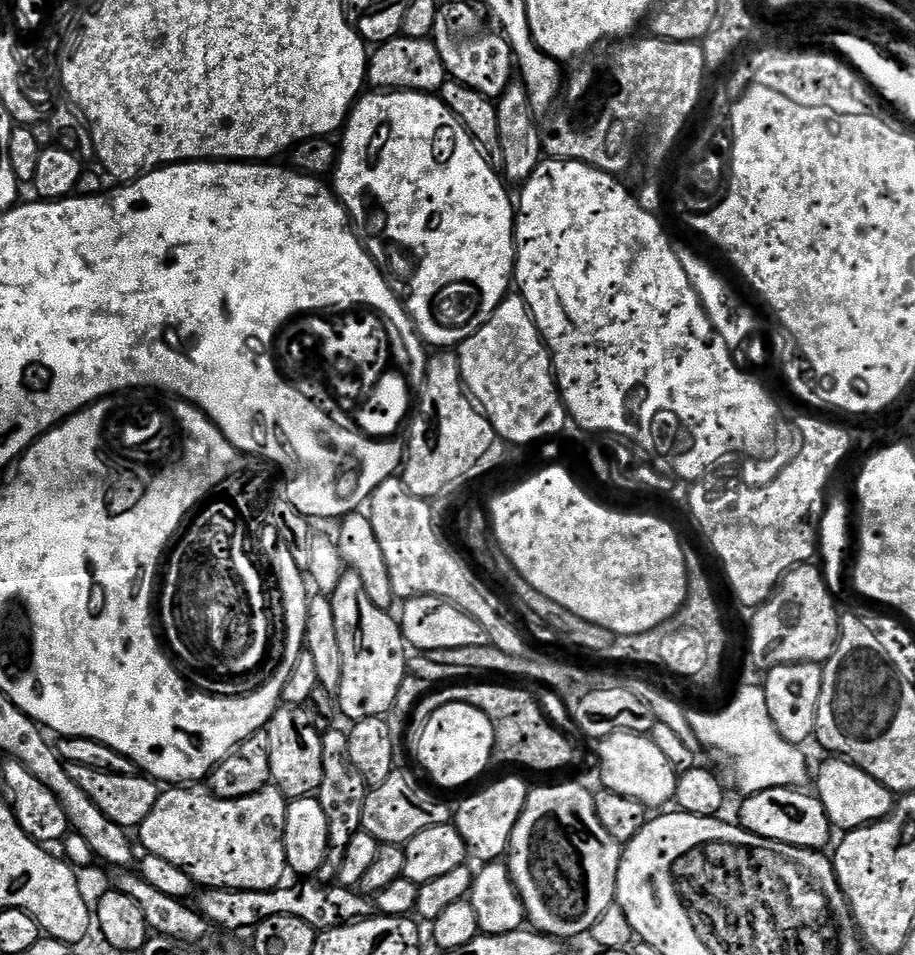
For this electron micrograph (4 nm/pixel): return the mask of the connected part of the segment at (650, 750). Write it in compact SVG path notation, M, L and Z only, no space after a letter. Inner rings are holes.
M619 732L599 741L598 748L600 748L600 776L604 779L603 787L607 791L626 794L626 798L642 802L649 810L660 810L673 803L678 774L674 766L670 766L666 754L662 754L658 746L654 746L651 735Z

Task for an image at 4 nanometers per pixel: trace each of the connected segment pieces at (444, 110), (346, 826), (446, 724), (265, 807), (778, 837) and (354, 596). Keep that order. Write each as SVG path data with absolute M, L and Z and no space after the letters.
M372 90L361 95L352 106L348 119L338 140L336 166L330 176L330 184L336 197L348 211L364 248L372 256L372 261L380 267L384 279L389 281L400 297L409 318L420 333L425 345L436 350L452 350L461 344L470 334L474 334L494 314L494 310L509 295L514 284L516 270L516 208L514 200L508 197L509 185L502 179L501 173L478 154L478 146L470 138L462 121L443 104L439 95L426 92L393 92L391 90Z
M331 728L322 734L322 738L322 786L319 787L316 797L326 813L327 826L330 827L330 842L326 858L316 872L315 879L321 885L333 885L340 877L342 861L350 839L354 833L361 831L362 806L368 793L368 783L349 761L349 740L343 729L340 731L337 728Z
M447 704L442 706L426 722L424 728L419 729L420 741L416 744L416 756L422 767L428 771L428 776L440 788L460 788L471 780L476 780L493 763L494 757L494 726L490 726L490 718L482 714L469 704Z
M172 786L167 790L161 791L158 802L154 802L154 810L150 810L150 814L146 814L146 818L140 823L138 835L140 835L141 842L144 843L144 846L142 846L144 852L153 852L158 858L166 858L166 862L178 866L178 870L186 870L186 874L190 874L193 885L203 886L205 889L222 888L234 891L270 891L283 885L286 880L284 872L286 873L288 863L284 853L284 827L286 826L286 810L288 805L289 801L274 786L258 790L258 794L250 794L246 798L234 798L233 800L218 798L213 792L207 791L200 786Z
M771 788L770 790L762 790L753 796L744 796L741 799L740 817L738 817L740 827L774 842L782 842L783 844L798 846L799 848L827 849L828 839L834 835L832 823L828 821L828 815L822 806L820 797L811 791L808 791L809 793L804 791L808 790L801 790L800 788Z
M348 570L330 593L334 606L334 626L342 649L342 682L338 689L338 712L348 722L386 717L398 698L399 687L408 675L409 649L395 615L380 609L363 589L361 578Z

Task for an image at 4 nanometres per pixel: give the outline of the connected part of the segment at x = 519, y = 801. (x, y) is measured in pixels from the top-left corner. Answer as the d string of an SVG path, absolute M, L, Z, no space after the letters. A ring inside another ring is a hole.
M508 776L505 780L496 780L489 788L468 796L454 808L454 823L458 834L462 834L462 842L466 842L469 857L479 862L496 862L507 853L510 838L514 834L514 826L526 806L526 798L530 791L520 776Z

